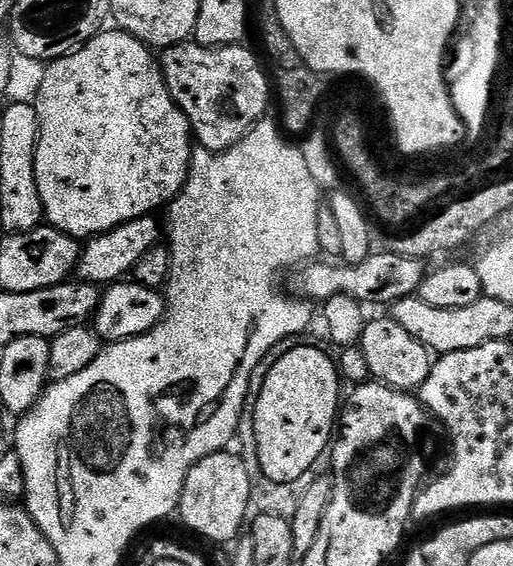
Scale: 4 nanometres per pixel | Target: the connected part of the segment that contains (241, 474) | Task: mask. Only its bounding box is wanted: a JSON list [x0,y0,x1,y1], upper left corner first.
[177,449,251,543]

